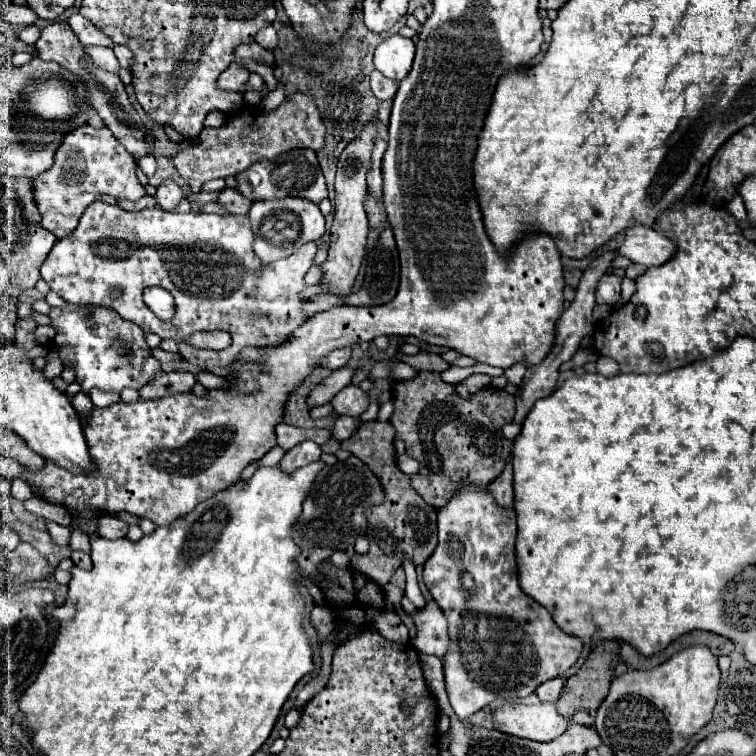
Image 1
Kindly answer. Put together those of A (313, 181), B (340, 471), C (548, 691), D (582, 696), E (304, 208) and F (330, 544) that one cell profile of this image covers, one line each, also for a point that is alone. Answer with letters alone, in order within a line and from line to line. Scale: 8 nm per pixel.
A
B F
C
D
E

